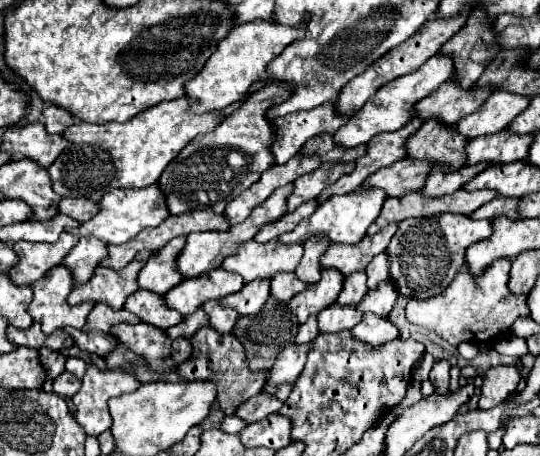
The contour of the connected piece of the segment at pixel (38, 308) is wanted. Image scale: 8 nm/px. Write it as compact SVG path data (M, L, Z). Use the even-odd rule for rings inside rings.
M57 265L57 269L45 273L45 277L35 281L31 289L33 301L27 311L33 321L41 323L43 333L53 333L55 329L65 327L81 329L93 309L93 303L79 303L75 307L67 303L67 293L73 289L73 281L69 269L63 265Z

